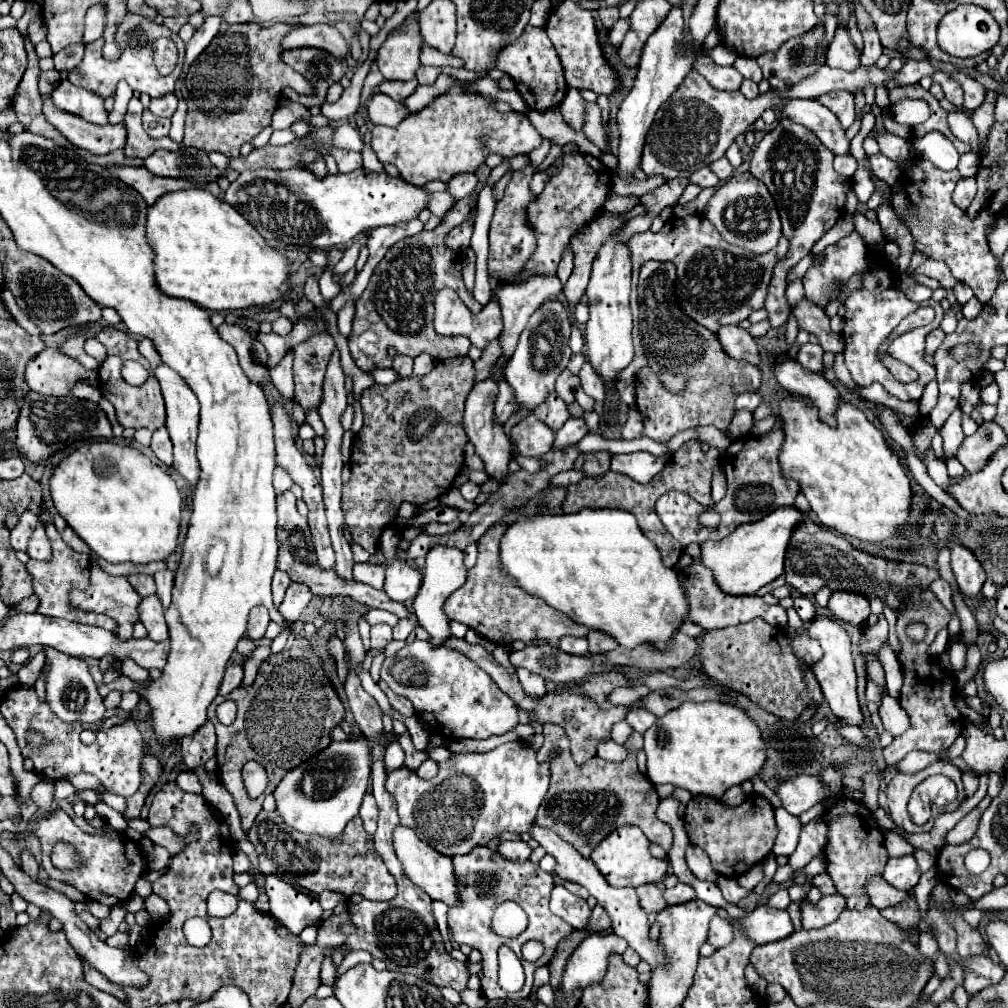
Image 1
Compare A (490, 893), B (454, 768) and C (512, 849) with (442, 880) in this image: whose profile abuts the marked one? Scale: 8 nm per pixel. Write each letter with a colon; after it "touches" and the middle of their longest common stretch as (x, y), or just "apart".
A: touches (455, 881)
B: touches (424, 840)
C: apart

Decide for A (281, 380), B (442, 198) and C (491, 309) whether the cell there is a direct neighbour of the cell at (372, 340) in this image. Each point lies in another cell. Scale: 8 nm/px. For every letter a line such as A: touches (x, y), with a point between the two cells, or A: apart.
A: apart
B: touches (449, 209)
C: touches (463, 303)

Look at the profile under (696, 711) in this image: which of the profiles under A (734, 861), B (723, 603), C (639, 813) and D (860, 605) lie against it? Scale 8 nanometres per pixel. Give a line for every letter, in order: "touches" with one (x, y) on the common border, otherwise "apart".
A: touches (708, 795)
B: apart
C: touches (649, 780)
D: apart

